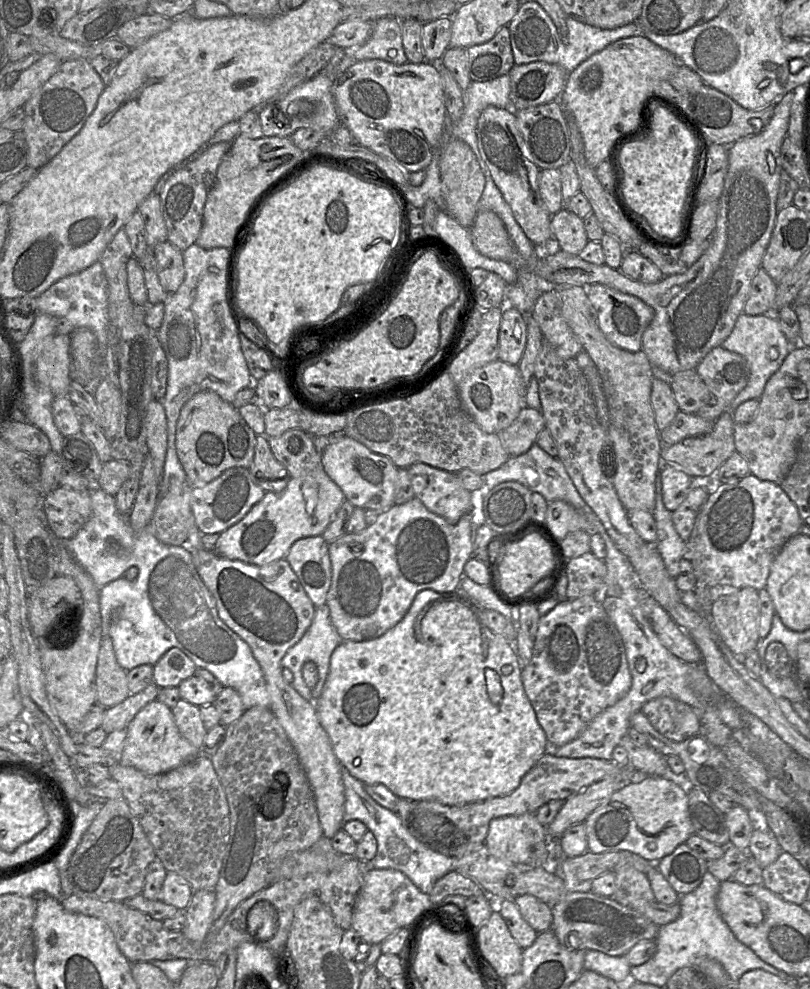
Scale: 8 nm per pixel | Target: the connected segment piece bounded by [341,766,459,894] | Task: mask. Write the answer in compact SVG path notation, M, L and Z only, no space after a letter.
M342 766L342 780L345 789L343 825L353 819L362 821L377 840L377 853L370 862L370 867L392 868L406 874L424 893L429 894L435 882L448 872L456 870L459 858L441 854L415 838L392 810L377 803L365 790L365 783L355 778Z

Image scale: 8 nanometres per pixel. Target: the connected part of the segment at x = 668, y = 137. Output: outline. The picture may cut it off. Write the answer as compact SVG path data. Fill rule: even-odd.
M656 106L653 111L651 133L648 138L626 144L620 153L623 171L622 192L626 203L643 215L655 232L668 238L684 234L684 210L690 195L690 186L697 140L694 133L671 110Z

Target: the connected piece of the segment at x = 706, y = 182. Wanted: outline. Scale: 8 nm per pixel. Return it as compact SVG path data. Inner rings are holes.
M710 143L704 178L699 191L700 203L719 200L729 165L729 146Z

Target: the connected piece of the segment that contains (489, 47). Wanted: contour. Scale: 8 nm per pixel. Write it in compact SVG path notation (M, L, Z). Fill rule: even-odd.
M508 25L488 42L467 49L471 81L486 82L510 73L514 67Z

